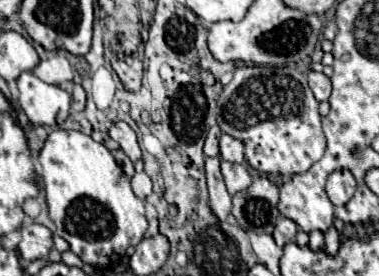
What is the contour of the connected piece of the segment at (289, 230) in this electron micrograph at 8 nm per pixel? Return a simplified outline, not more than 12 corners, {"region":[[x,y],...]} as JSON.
{"region":[[281,217],[275,225],[273,239],[287,245],[295,239],[297,223]]}

